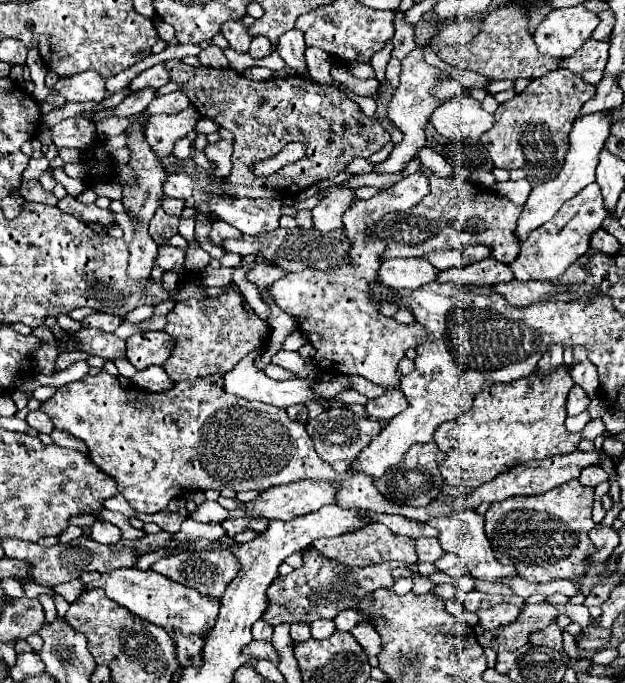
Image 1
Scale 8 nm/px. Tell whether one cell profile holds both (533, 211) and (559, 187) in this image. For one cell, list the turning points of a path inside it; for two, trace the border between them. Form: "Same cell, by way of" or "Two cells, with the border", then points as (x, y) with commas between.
Same cell, by way of (545, 198)

